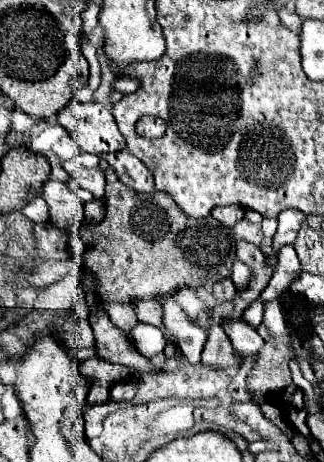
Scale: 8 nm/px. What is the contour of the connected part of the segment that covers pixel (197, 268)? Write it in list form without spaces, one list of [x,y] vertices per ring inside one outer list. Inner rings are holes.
[[[120,181],[116,195],[112,191],[112,205],[96,199],[84,203],[82,217],[78,207],[74,223],[64,231],[68,233],[70,259],[40,265],[34,275],[18,275],[32,285],[32,289],[26,289],[28,295],[36,295],[38,289],[68,273],[82,277],[85,269],[96,277],[102,303],[134,303],[152,299],[156,293],[174,293],[176,287],[212,287],[230,277],[232,263],[236,261],[236,241],[228,227],[222,227],[212,217],[190,219],[166,193],[146,197],[126,189]]]

